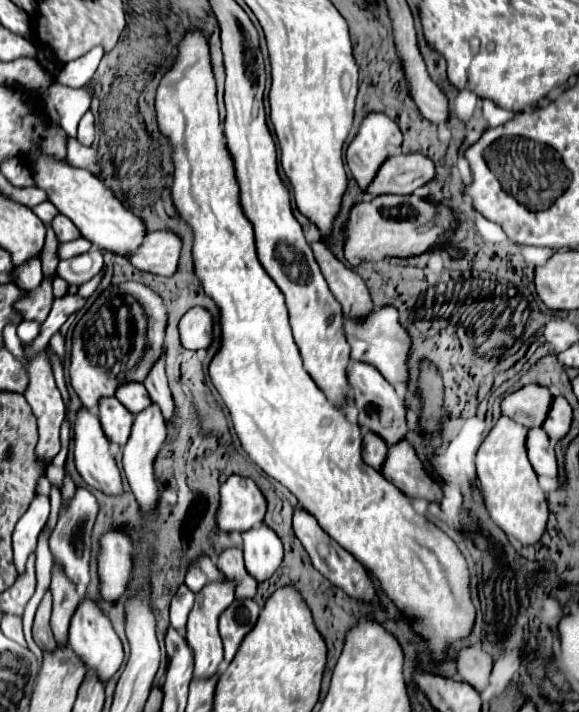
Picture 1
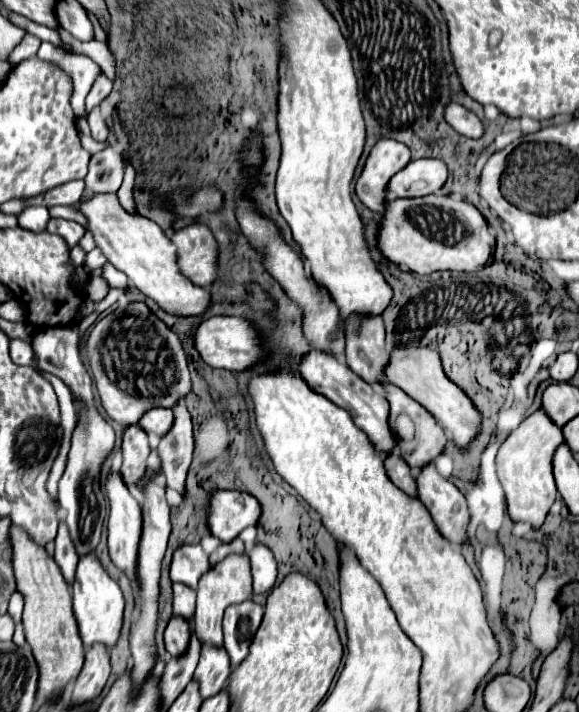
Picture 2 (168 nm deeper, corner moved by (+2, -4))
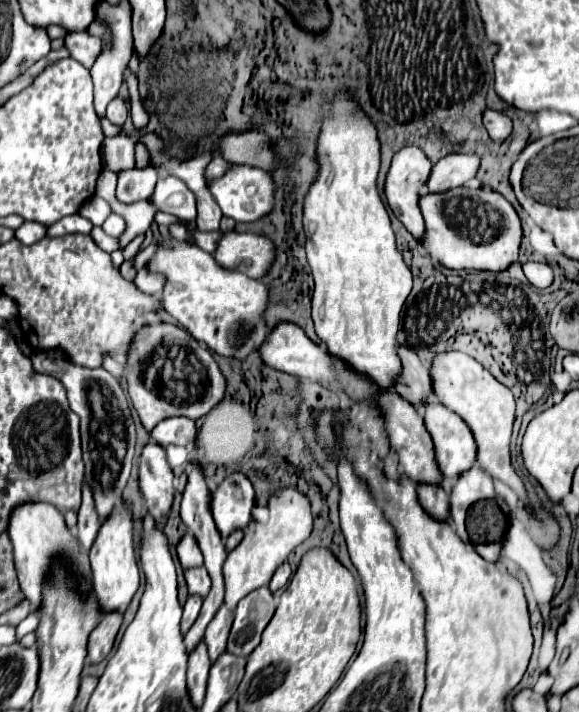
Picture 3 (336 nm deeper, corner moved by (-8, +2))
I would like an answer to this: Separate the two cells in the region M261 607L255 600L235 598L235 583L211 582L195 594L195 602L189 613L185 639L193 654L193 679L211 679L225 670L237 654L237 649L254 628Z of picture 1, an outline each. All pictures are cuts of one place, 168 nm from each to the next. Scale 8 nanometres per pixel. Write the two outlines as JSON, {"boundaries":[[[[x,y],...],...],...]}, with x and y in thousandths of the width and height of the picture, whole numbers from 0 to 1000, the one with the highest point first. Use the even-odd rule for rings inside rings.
{"boundaries":[[[[401,815],[364,817],[337,834],[337,846],[326,861],[320,885],[321,902],[326,903],[333,919],[333,954],[364,954],[378,947],[387,913],[377,888],[377,874],[382,861],[402,844],[406,844],[406,819]]],[[[406,840],[406,844],[382,861],[377,874],[377,888],[385,904],[385,930],[380,941],[389,941],[392,934],[409,919],[409,912],[439,882],[451,853],[440,843]]]]}

